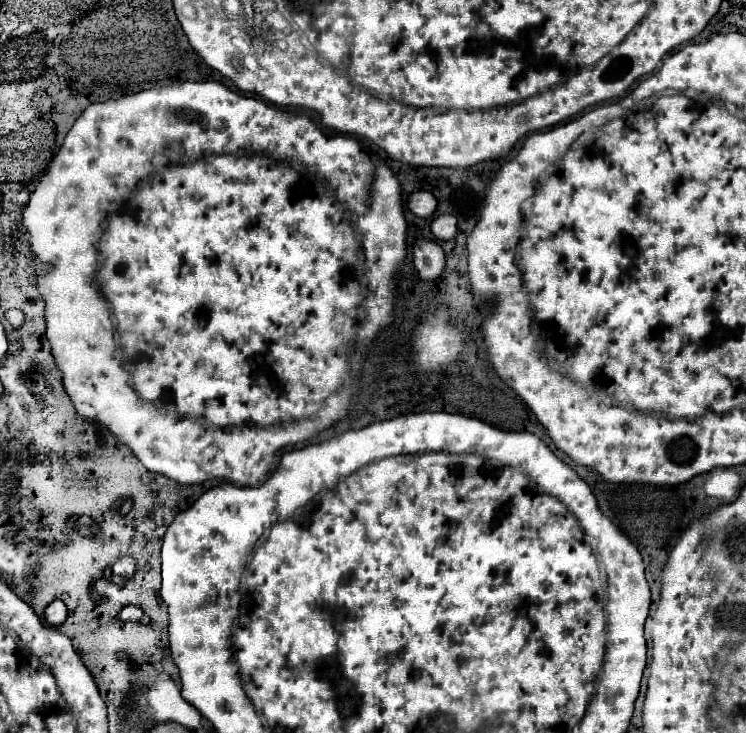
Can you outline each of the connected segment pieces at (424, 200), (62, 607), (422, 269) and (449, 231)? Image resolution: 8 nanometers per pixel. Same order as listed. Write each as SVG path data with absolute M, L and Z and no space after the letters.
M416 190L416 192L412 192L412 194L408 196L408 202L406 202L406 204L408 204L408 208L410 208L412 214L422 216L422 218L432 216L434 210L436 210L436 198L434 198L430 192L426 192L426 190Z
M54 600L46 606L46 612L44 612L44 618L50 626L60 626L64 620L66 620L66 604L62 600Z
M416 238L412 246L414 266L422 280L436 280L444 270L444 252L438 242Z
M440 214L432 220L430 224L432 228L432 234L438 238L438 240L450 240L456 236L456 216L452 214Z

